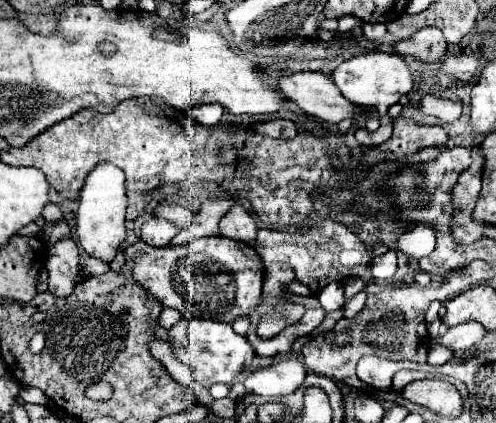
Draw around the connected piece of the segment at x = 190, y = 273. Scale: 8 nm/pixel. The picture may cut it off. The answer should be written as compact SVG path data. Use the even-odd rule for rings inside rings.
M221 235L193 239L183 247L149 247L137 241L129 245L123 255L131 263L133 277L145 293L155 297L163 307L177 309L189 321L211 319L233 323L239 317L249 317L261 305L265 265L247 243ZM137 245L141 245L139 255Z

